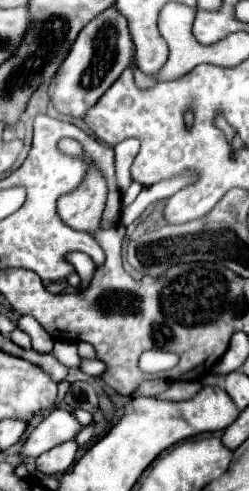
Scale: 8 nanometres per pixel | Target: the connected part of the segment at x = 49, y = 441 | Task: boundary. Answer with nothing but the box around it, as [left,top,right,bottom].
[20,410,80,458]

